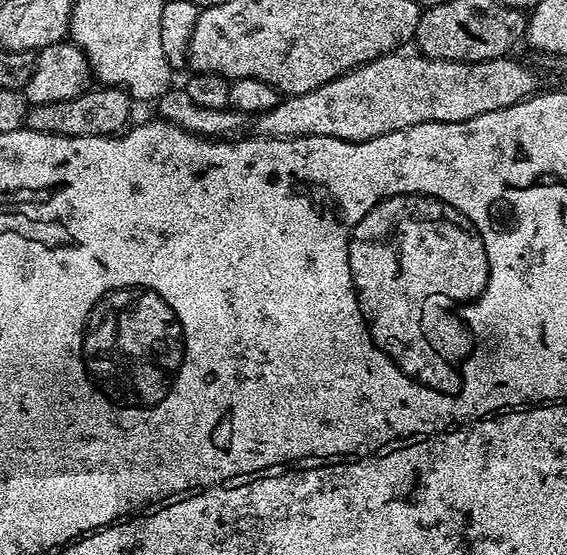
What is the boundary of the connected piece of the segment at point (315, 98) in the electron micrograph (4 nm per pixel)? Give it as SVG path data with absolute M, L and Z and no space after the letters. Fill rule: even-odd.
M413 54L383 56L374 62L366 62L330 82L310 90L306 94L284 96L274 110L255 117L254 129L257 136L269 136L285 140L299 136L325 136L339 140L373 140L394 130L406 130L426 122L466 122L478 118L478 114L490 114L490 110L502 110L514 106L541 91L542 84L532 68L519 64L513 58L483 60L482 62L454 62L453 60L432 60L429 56Z

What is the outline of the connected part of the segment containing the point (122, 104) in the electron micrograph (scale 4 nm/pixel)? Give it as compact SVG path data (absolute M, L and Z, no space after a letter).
M96 86L89 91L78 94L78 98L70 98L66 102L46 102L45 104L31 105L24 116L23 127L34 130L38 134L58 134L70 138L115 136L129 127L130 121L128 119L132 116L132 107L134 107L134 101L124 89Z

